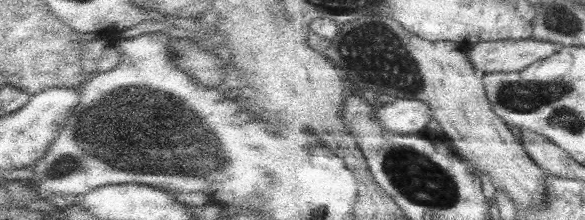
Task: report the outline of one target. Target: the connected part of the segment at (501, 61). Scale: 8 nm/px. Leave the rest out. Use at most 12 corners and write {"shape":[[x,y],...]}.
{"shape":[[545,40],[465,46],[482,74],[521,72],[564,46]]}

